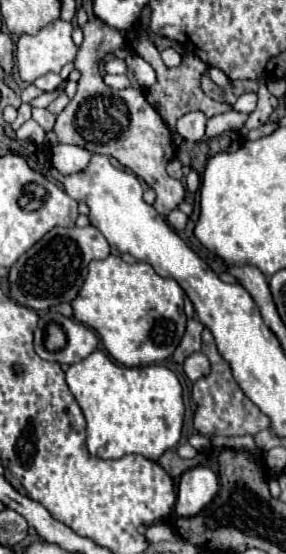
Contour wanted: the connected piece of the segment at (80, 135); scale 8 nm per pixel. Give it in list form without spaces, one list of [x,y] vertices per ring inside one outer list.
[[[97,17],[87,21],[87,25],[83,27],[83,43],[75,59],[75,67],[81,71],[79,89],[69,105],[59,113],[53,131],[59,143],[79,145],[91,153],[113,157],[123,167],[131,169],[157,193],[153,207],[159,215],[165,217],[185,199],[185,187],[181,185],[181,181],[171,179],[165,171],[165,163],[175,157],[171,133],[163,119],[157,115],[157,111],[145,101],[143,91],[131,87],[113,89],[103,83],[103,77],[99,73],[99,61],[106,54],[113,54],[120,59],[127,57],[129,49],[125,45],[123,32],[105,25]]]

